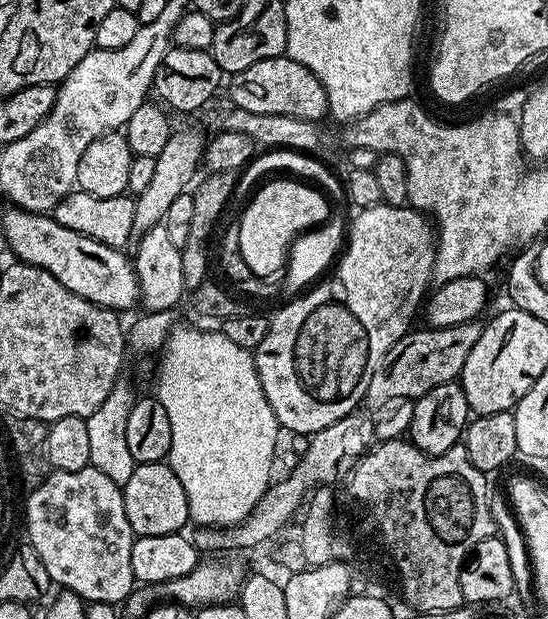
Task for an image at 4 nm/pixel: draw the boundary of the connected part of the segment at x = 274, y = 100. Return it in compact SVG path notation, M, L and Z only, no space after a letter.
M289 55L265 58L265 62L249 66L249 70L234 73L230 80L230 103L241 110L249 110L253 114L289 114L289 118L316 122L328 115L325 86L321 86L313 70L305 70L301 62L293 62Z

